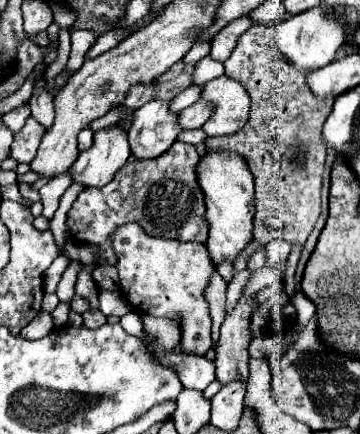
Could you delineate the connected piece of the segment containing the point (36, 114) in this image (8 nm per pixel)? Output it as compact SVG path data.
M35 90L33 98L29 100L31 116L45 128L53 126L55 118L55 108L53 108L53 96L47 90Z

